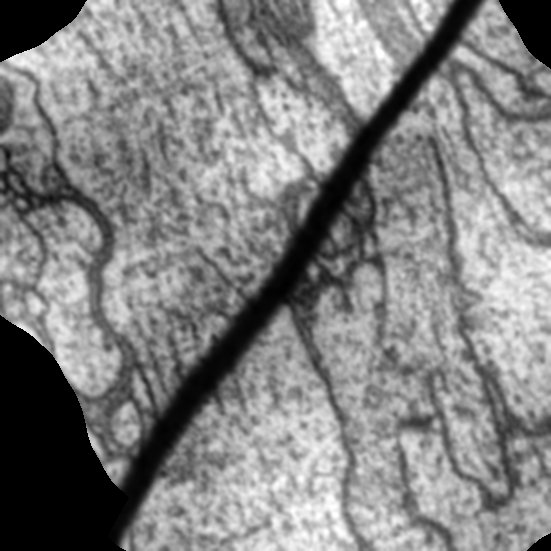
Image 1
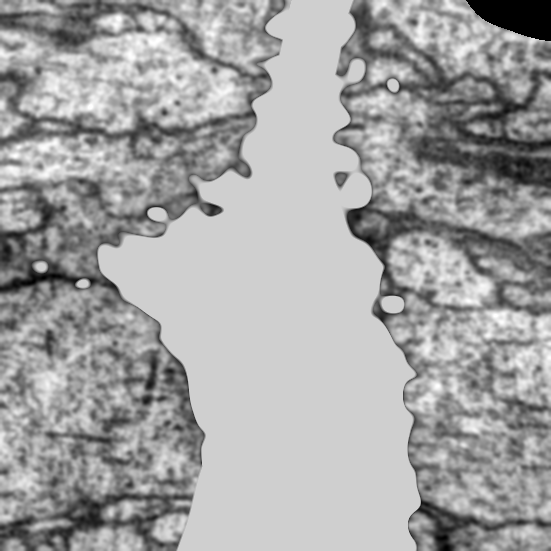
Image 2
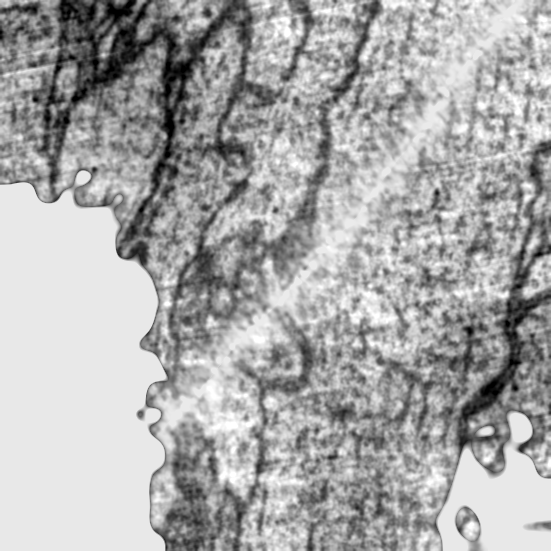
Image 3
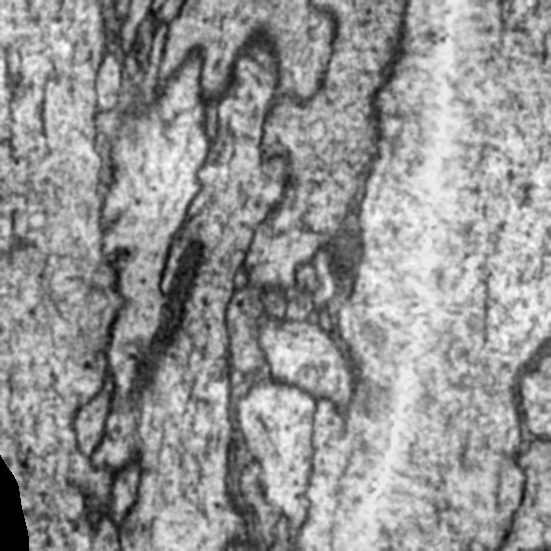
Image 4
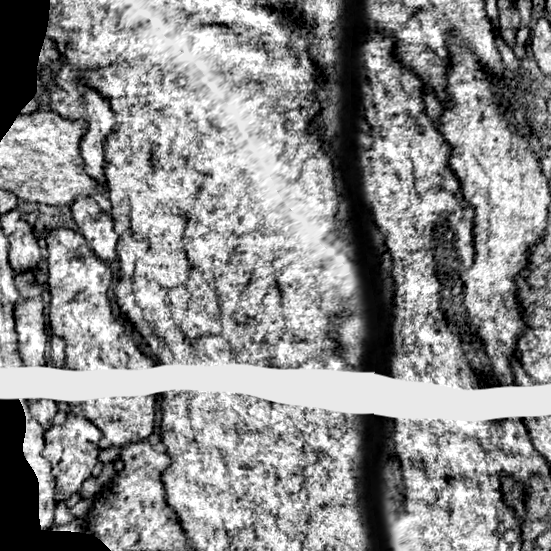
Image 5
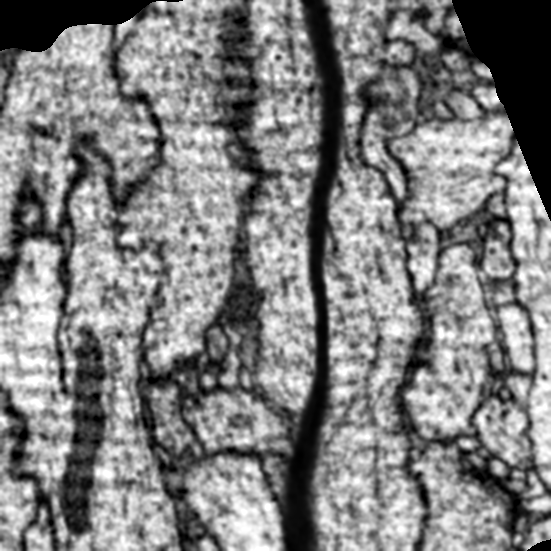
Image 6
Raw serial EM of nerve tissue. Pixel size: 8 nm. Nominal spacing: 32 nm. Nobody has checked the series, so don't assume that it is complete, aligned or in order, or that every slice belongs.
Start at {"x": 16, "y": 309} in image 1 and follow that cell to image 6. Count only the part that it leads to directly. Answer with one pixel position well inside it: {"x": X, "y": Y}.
{"x": 520, "y": 386}

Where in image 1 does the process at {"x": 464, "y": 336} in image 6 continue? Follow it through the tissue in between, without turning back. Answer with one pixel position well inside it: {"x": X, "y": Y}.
{"x": 88, "y": 359}

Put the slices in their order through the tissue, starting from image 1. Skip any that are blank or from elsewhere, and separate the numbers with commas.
1, 2, 3, 4, 5, 6

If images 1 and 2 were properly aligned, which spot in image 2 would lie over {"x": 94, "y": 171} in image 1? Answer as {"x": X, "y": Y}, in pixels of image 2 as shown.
{"x": 464, "y": 491}

